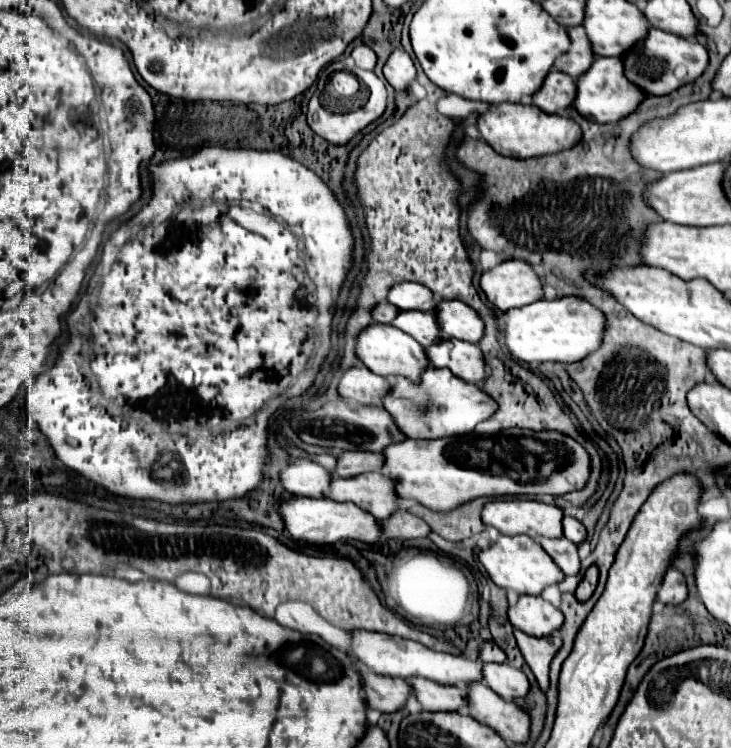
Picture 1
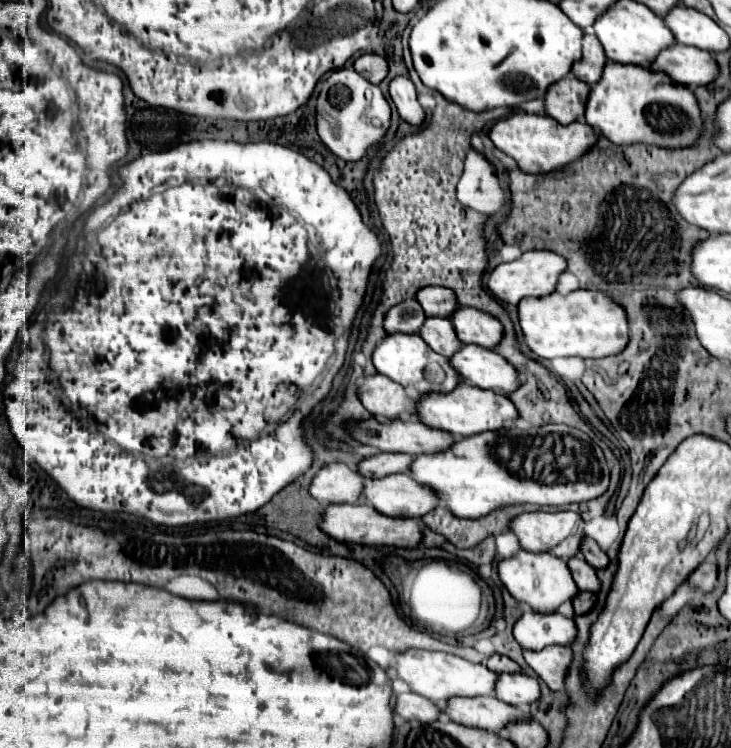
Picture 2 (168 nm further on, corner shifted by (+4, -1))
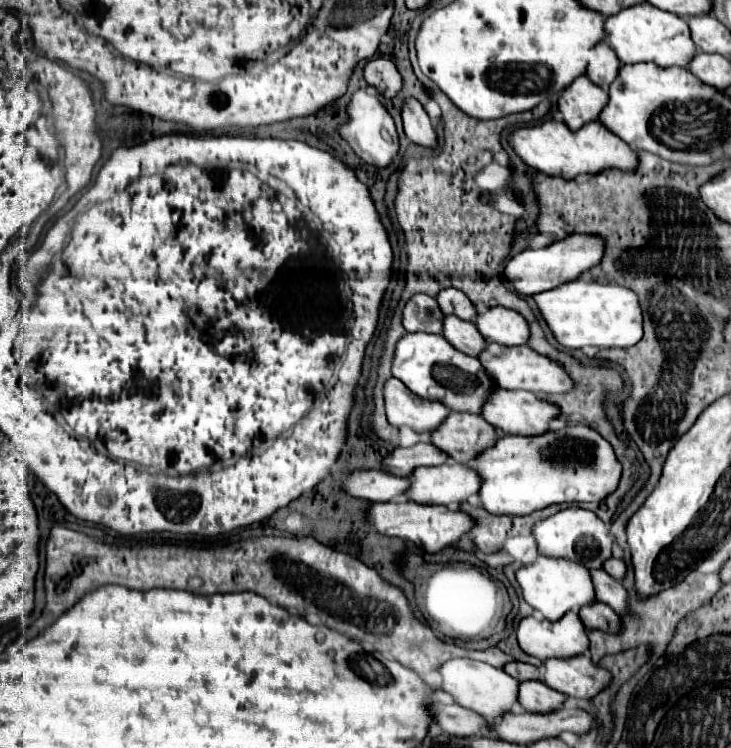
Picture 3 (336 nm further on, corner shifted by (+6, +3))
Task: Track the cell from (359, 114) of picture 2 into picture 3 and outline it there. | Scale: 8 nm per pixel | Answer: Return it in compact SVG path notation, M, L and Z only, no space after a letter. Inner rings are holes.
M358 88L352 98L350 104L346 106L346 116L348 120L344 120L338 126L338 134L340 138L356 152L356 156L360 156L366 164L372 166L388 166L390 160L396 156L398 152L398 134L396 134L396 126L392 116L388 114L388 110L380 104L380 100L376 98L372 88Z

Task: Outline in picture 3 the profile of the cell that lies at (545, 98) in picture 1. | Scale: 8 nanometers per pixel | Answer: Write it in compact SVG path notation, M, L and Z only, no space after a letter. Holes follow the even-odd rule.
M580 76L560 94L558 110L562 112L564 122L576 130L586 122L596 120L606 102L608 94L586 76Z

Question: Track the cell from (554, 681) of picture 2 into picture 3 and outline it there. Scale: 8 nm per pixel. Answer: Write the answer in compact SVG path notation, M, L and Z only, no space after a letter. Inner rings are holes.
M578 654L572 658L548 658L544 660L546 678L544 682L572 698L588 700L596 696L608 682L610 674L590 662L590 658Z

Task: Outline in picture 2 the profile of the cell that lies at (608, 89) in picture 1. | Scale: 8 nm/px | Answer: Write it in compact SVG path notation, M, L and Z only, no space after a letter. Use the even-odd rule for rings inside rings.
M608 62L602 74L602 80L592 86L588 104L586 104L586 122L596 128L602 136L610 138L614 144L650 144L668 150L688 148L700 140L704 118L696 100L696 94L688 86L680 86L670 80L666 74L654 74L650 68L634 66L634 64L616 64Z

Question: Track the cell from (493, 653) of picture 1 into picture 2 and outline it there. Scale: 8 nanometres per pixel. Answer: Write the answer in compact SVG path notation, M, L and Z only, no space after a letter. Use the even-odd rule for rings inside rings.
M494 654L492 658L488 658L486 666L488 666L490 670L498 672L498 674L502 674L502 672L518 674L518 672L520 672L520 666L518 666L514 660L510 660L510 658L506 658L506 656L500 656L500 654Z

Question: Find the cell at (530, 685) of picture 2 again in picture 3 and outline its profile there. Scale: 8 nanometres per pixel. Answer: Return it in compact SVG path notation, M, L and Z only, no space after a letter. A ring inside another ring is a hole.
M538 680L520 682L520 686L518 686L518 704L526 712L544 714L544 712L560 708L564 700L566 700L564 694L548 688L544 682L538 682Z

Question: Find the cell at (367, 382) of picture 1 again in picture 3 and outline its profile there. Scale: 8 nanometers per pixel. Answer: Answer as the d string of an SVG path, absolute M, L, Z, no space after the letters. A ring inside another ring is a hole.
M396 378L384 384L384 406L392 426L410 426L414 432L428 432L448 416L444 404L418 398Z

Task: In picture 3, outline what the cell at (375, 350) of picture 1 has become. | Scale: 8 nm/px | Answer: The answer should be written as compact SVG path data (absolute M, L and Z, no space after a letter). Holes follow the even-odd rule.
M404 334L394 350L392 358L392 376L402 380L406 388L410 388L420 398L438 400L444 406L450 406L452 410L464 410L478 414L484 400L488 398L488 392L492 392L496 386L490 380L490 376L482 370L478 358L460 354L456 348L452 348L440 334Z

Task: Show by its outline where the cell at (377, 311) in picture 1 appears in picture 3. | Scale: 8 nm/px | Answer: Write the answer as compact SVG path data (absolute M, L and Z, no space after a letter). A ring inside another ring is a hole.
M414 294L402 310L402 326L406 332L442 332L444 314L436 300L426 294Z

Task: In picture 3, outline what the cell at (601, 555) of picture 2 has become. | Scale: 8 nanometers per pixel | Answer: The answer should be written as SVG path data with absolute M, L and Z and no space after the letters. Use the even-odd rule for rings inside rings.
M610 556L608 560L604 560L604 566L602 566L612 578L616 578L616 580L622 580L624 578L624 574L626 574L626 564L620 560L620 558L614 558L614 556Z

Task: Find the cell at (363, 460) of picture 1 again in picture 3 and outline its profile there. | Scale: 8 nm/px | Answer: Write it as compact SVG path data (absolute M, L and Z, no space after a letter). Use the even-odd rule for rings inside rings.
M418 442L410 448L394 448L386 458L382 458L382 470L394 476L408 476L418 466L438 466L446 460L448 456L436 446Z

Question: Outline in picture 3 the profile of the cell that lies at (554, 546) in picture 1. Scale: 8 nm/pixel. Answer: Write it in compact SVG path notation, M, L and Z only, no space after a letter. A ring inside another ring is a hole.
M590 570L590 576L592 576L592 582L594 582L596 600L610 604L614 612L624 614L626 600L628 600L624 586L618 580L614 580L612 576L608 576L604 570Z

